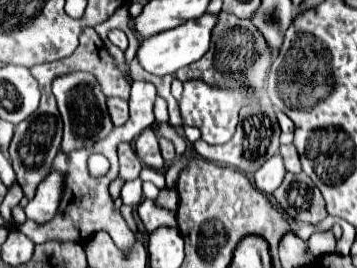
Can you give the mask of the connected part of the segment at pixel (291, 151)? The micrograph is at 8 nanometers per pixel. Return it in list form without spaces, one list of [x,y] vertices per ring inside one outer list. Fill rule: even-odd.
[[[289,144],[289,146],[281,146],[281,148],[279,148],[279,154],[283,156],[283,162],[285,162],[287,172],[293,172],[293,174],[299,174],[299,172],[301,172],[299,154],[295,152],[295,146],[293,146],[293,144]]]

